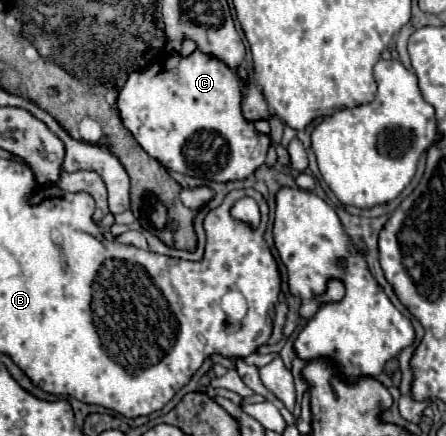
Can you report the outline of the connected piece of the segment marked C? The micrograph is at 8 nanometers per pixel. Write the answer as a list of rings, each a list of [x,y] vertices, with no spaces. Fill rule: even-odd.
[[[194,50],[190,56],[178,56],[176,68],[166,70],[162,62],[146,70],[132,72],[118,94],[118,112],[124,126],[134,134],[140,146],[156,158],[164,168],[188,176],[206,178],[214,182],[230,182],[248,178],[258,166],[266,162],[270,136],[260,134],[242,114],[242,90],[236,72],[218,56]]]

